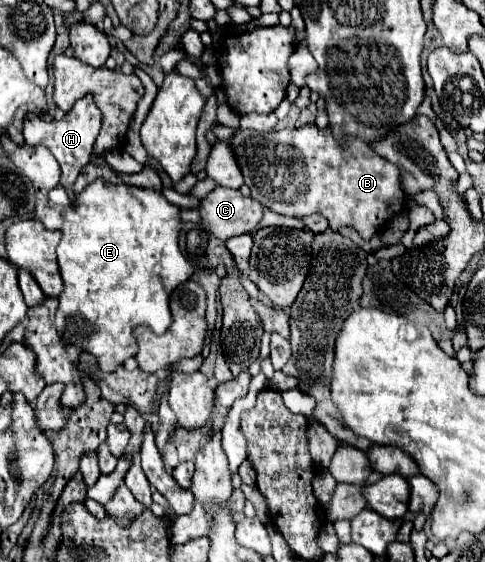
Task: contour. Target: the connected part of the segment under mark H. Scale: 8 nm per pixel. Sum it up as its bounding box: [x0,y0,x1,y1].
[24,97,102,199]

